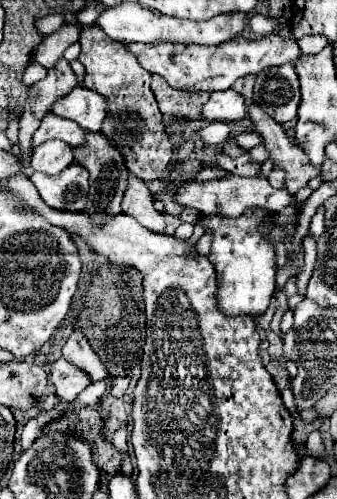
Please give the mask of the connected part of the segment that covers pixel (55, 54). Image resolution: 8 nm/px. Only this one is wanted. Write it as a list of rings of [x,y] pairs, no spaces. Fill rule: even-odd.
[[[64,24],[60,30],[48,34],[44,38],[44,42],[38,46],[36,54],[34,54],[34,60],[40,62],[42,66],[56,66],[56,62],[62,58],[64,50],[78,42],[78,36],[80,36],[80,30],[82,26],[70,26],[70,24]]]

